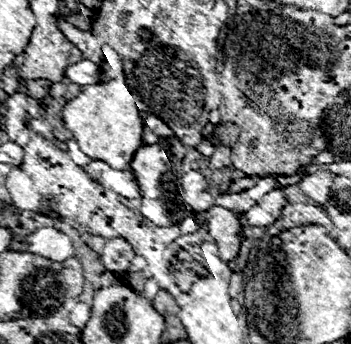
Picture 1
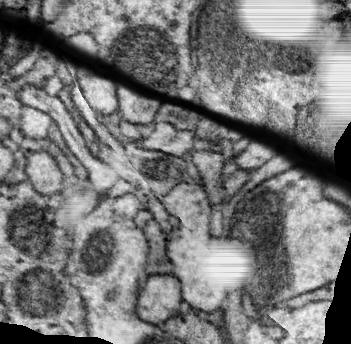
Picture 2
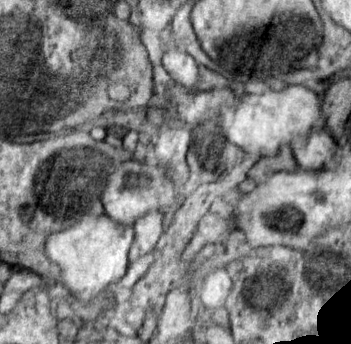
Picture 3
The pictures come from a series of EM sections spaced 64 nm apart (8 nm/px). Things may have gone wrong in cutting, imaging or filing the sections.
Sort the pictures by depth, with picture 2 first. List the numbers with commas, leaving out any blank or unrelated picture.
2, 3, 1

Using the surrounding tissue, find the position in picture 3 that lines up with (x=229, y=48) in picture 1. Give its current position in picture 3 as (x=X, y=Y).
(x=28, y=129)

